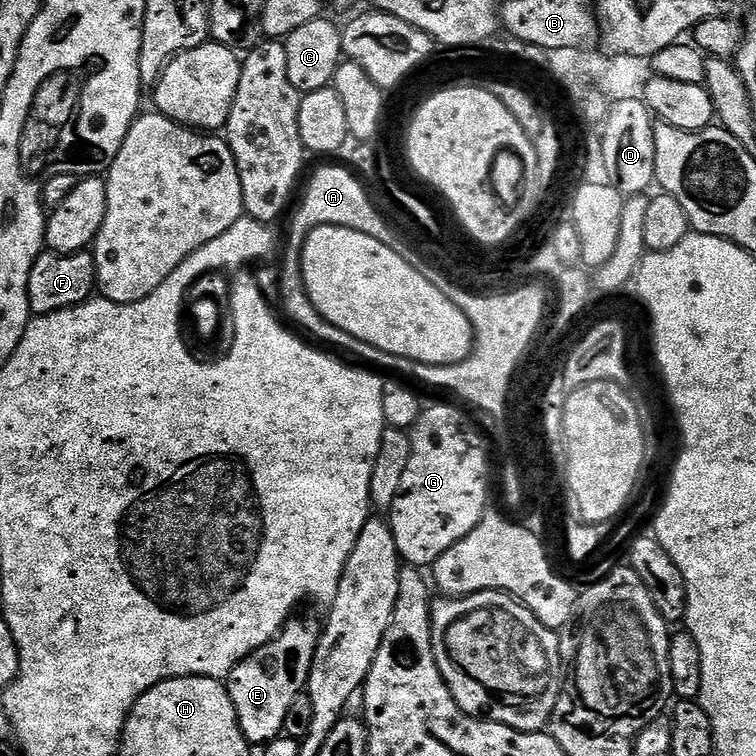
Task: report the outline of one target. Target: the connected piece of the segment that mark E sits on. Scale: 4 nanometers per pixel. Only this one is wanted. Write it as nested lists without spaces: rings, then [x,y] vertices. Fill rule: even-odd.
[[[289,619],[273,640],[238,662],[226,678],[226,687],[234,702],[240,729],[249,745],[263,746],[281,735],[286,710],[290,710],[294,698],[298,698],[298,694],[308,687],[310,666],[314,662],[322,628],[312,620],[296,619]]]

